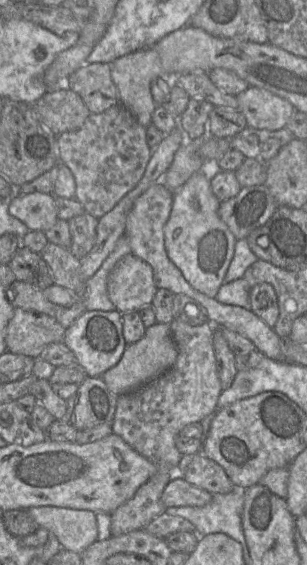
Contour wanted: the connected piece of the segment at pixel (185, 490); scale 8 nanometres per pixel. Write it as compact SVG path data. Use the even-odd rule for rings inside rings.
M175 475L164 488L161 501L166 508L180 506L205 506L213 494L187 482L181 475Z

